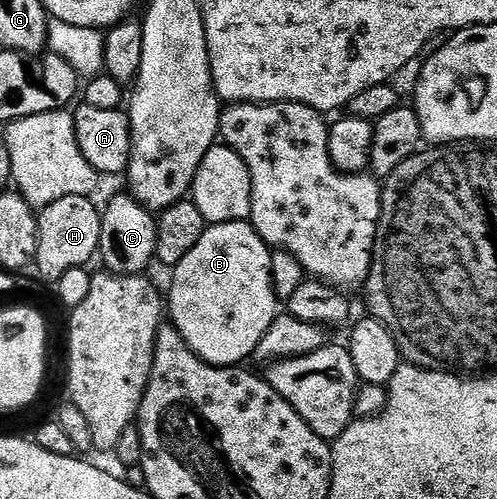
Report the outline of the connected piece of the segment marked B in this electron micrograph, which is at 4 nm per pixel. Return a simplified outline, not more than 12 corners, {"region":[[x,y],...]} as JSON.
{"region":[[216,223],[173,269],[194,355],[246,364],[281,300],[272,248]]}

